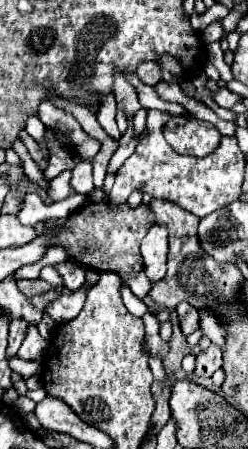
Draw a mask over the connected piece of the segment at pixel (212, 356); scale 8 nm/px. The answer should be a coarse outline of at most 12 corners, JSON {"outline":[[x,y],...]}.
{"outline":[[211,345],[195,357],[195,375],[211,377],[221,369],[221,351]]}

